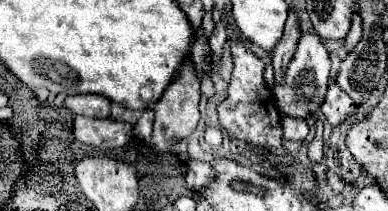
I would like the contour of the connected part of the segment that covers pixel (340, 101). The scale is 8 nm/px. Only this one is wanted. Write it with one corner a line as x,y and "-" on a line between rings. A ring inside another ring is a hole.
331,84
327,96
325,96
323,104
321,104
321,112
325,114
325,118
327,118
327,122
331,126
337,126
349,114
355,112
355,102
337,84

